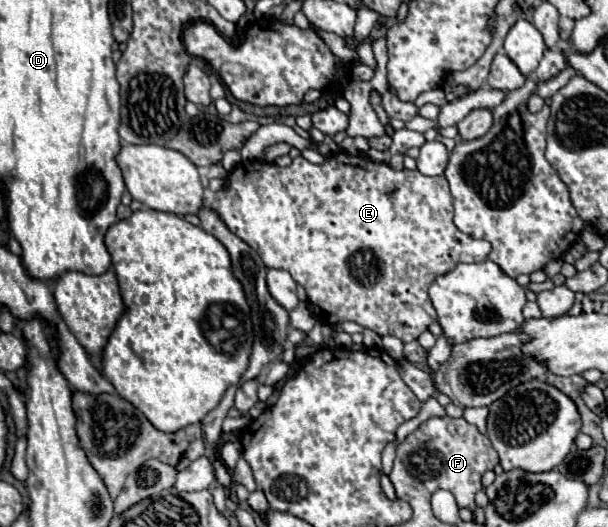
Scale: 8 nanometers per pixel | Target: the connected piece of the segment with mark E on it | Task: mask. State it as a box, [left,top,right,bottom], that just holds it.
[211,152,491,342]

